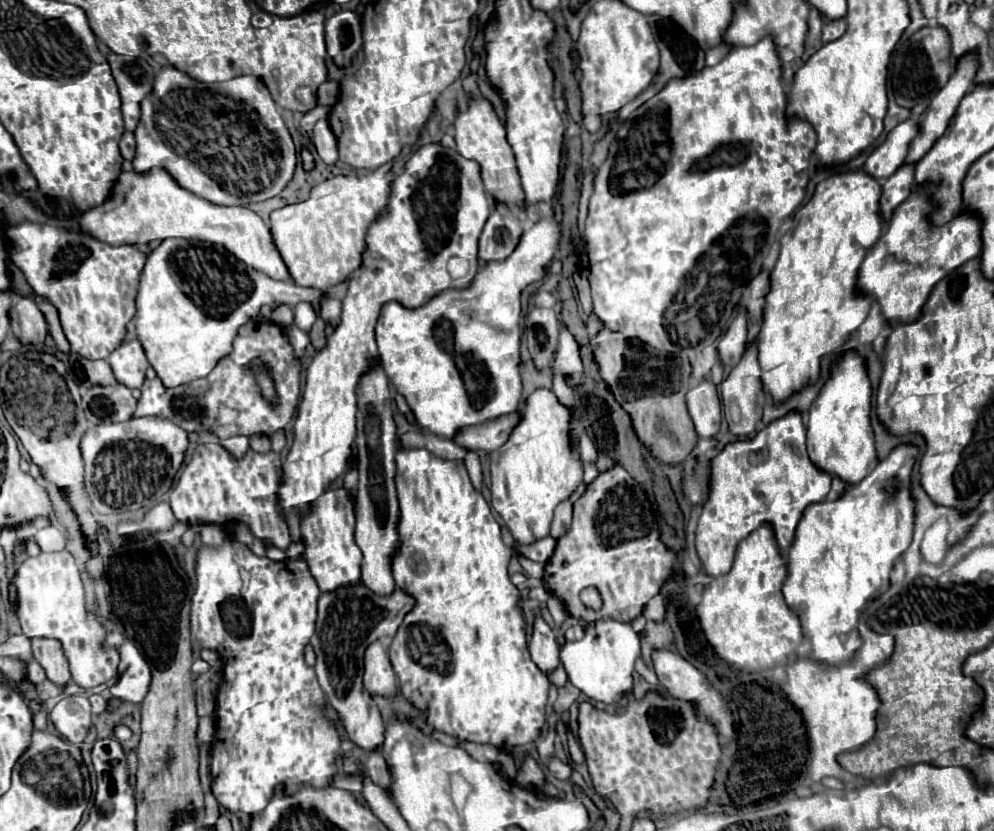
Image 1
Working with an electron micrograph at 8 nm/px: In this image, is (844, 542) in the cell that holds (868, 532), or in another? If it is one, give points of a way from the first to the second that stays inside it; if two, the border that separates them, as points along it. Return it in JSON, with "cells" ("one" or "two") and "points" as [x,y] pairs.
{"cells":"one","points":[[861,539]]}

